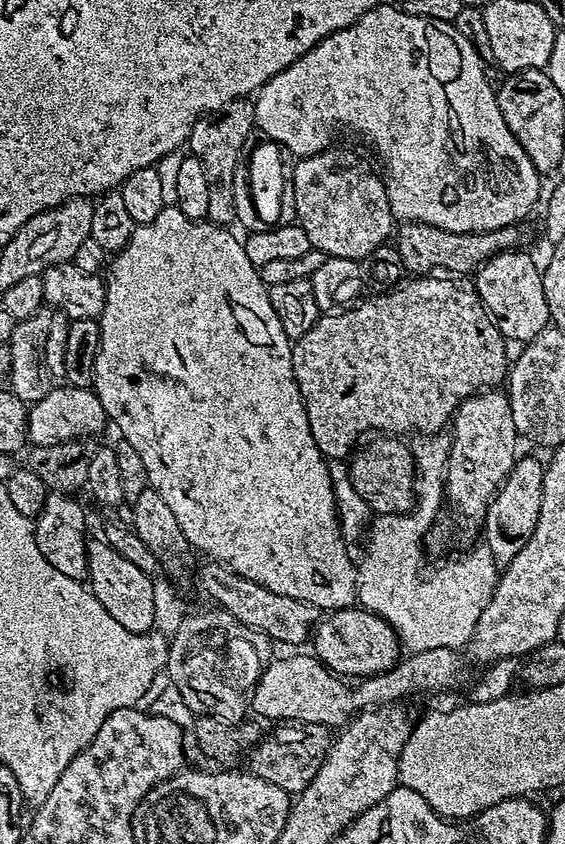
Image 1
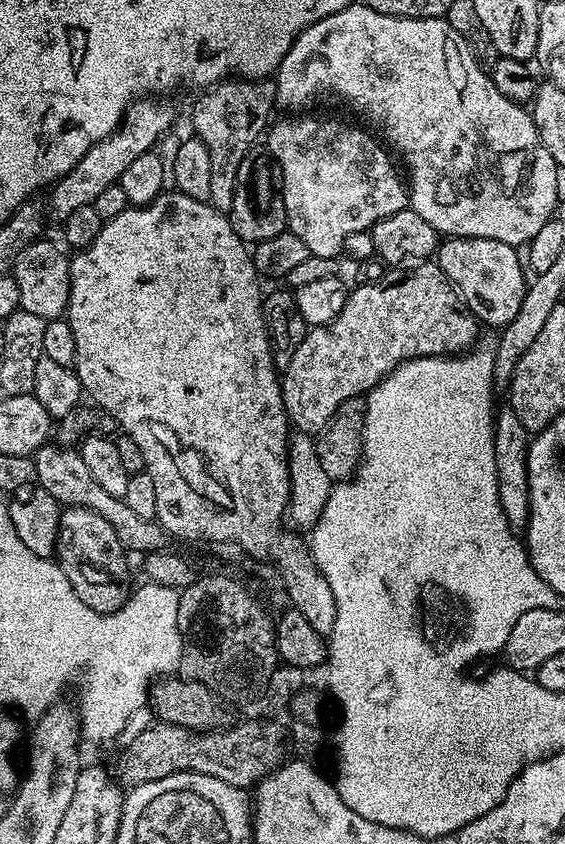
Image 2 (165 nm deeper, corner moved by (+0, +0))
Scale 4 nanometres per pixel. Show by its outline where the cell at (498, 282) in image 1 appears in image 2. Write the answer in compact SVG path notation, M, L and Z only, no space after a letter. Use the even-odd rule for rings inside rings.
M449 236L439 245L434 260L444 271L445 278L459 292L465 308L476 315L477 321L500 330L505 324L514 322L524 297L526 268L521 253L519 256L516 252L519 251L513 245L494 238Z

